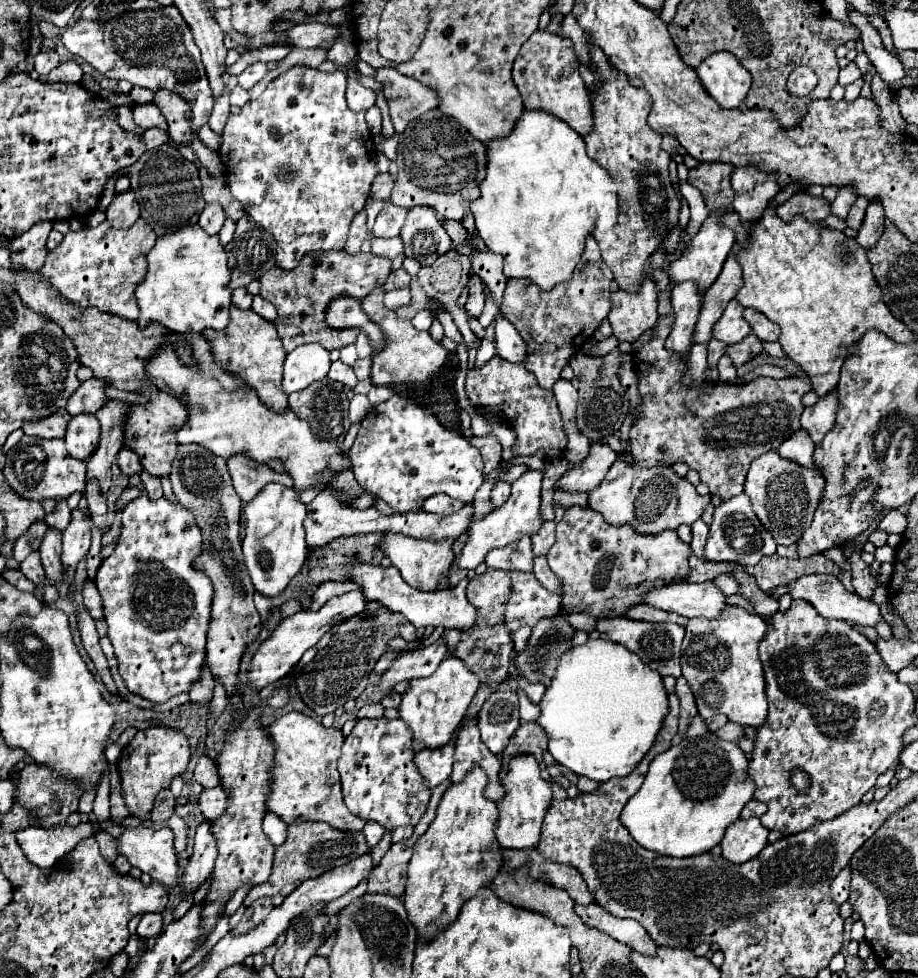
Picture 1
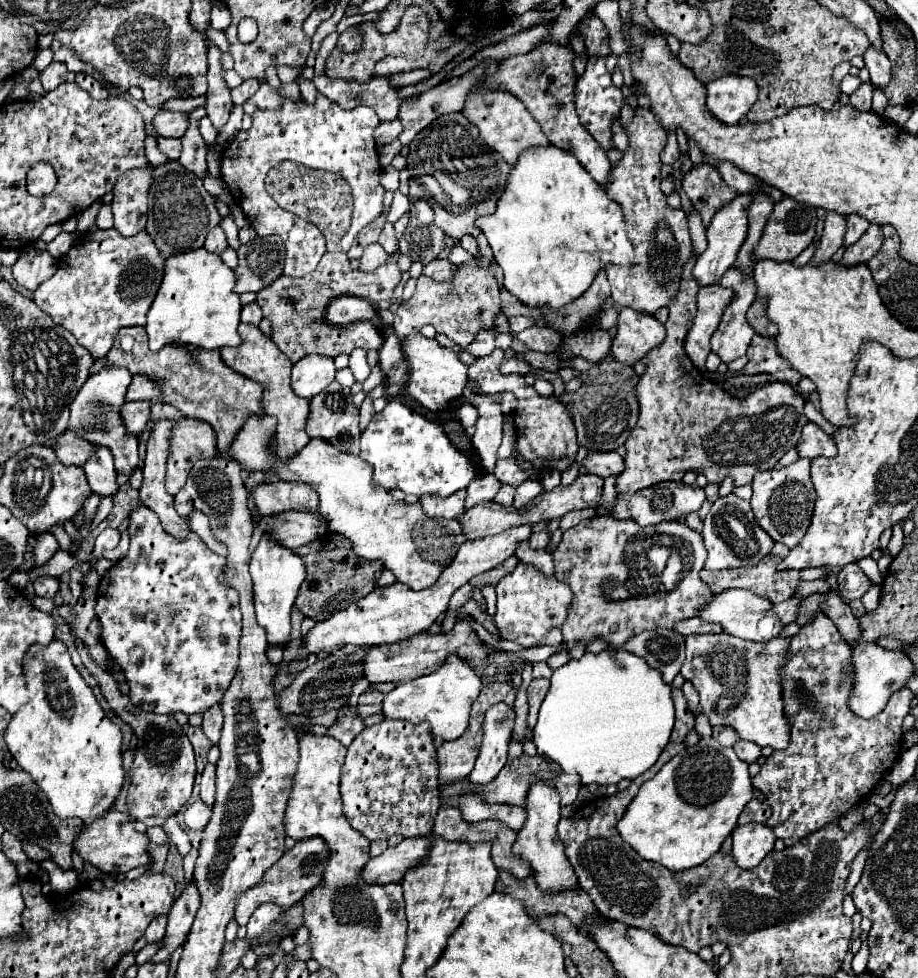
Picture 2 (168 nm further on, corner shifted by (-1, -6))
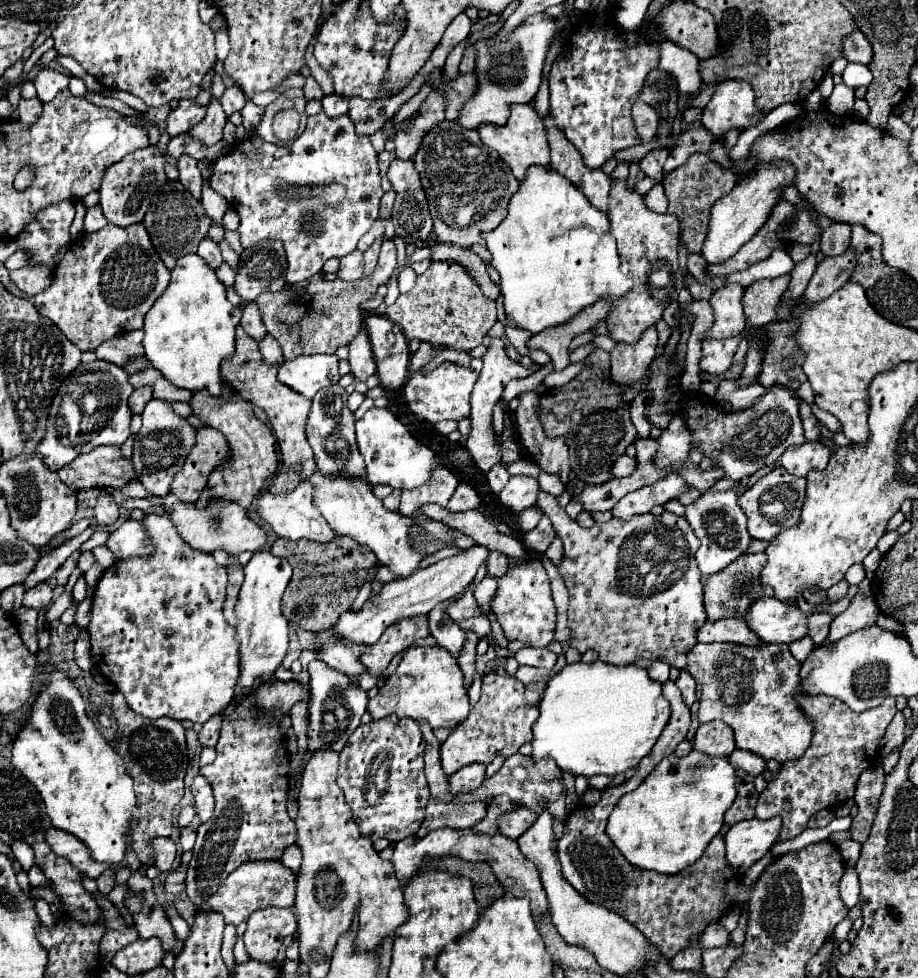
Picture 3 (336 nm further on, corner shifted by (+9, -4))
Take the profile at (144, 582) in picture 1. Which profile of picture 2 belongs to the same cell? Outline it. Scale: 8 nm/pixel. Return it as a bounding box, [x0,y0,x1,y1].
[95,505,241,713]

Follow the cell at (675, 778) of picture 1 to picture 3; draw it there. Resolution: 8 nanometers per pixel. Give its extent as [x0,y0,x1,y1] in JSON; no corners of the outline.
[607,749,735,873]

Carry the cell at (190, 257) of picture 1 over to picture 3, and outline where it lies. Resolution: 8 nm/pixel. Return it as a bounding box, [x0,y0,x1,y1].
[145,255,241,397]

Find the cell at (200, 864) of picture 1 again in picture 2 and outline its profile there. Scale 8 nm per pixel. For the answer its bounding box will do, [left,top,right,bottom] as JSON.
[151,881,199,961]

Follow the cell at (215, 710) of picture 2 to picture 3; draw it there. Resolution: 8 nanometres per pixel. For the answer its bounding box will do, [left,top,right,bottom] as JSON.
[199,715,221,747]

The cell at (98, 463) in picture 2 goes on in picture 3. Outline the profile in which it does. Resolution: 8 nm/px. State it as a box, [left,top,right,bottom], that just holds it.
[95,489,119,525]

